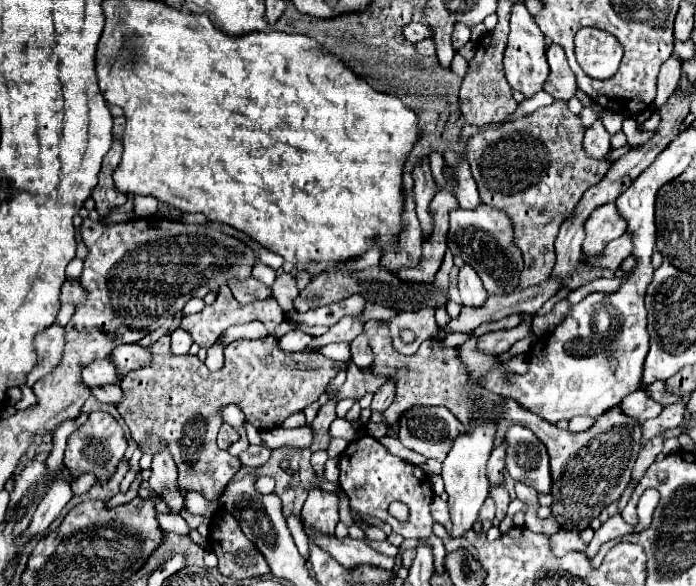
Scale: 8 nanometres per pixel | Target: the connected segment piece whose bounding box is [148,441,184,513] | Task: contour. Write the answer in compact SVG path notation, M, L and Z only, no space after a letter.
M162 441L160 451L154 453L150 469L152 469L152 475L150 475L148 483L150 483L152 491L162 495L162 499L166 501L166 505L170 507L172 513L178 513L184 507L184 501L182 501L182 493L176 487L178 471L176 471L176 463L168 451L166 441Z

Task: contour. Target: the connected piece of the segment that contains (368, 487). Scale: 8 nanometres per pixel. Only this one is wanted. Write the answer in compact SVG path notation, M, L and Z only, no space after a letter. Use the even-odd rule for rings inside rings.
M360 437L354 439L344 453L338 459L340 465L340 487L350 499L350 505L362 513L372 515L388 525L392 525L394 533L400 533L404 539L418 539L428 537L432 533L432 517L430 517L430 501L434 497L430 477L418 467L412 465L396 455L392 455L382 443L378 443L374 437ZM392 501L400 501L408 507L408 519L398 521L392 515L388 515L388 505Z

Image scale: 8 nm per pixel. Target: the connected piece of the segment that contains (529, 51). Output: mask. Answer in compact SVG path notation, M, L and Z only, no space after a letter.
M516 3L512 9L512 17L510 17L510 37L508 37L508 47L504 53L504 71L506 71L506 79L510 83L510 87L514 91L520 91L524 97L536 95L538 91L542 91L550 69L546 63L546 55L544 55L544 35L540 33L538 25L534 23L534 17L528 13L524 3Z

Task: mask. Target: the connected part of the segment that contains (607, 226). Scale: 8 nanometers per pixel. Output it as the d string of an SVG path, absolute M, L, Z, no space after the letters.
M606 203L598 207L586 221L586 239L584 253L600 255L602 249L616 237L626 231L626 219L618 213L616 203Z

